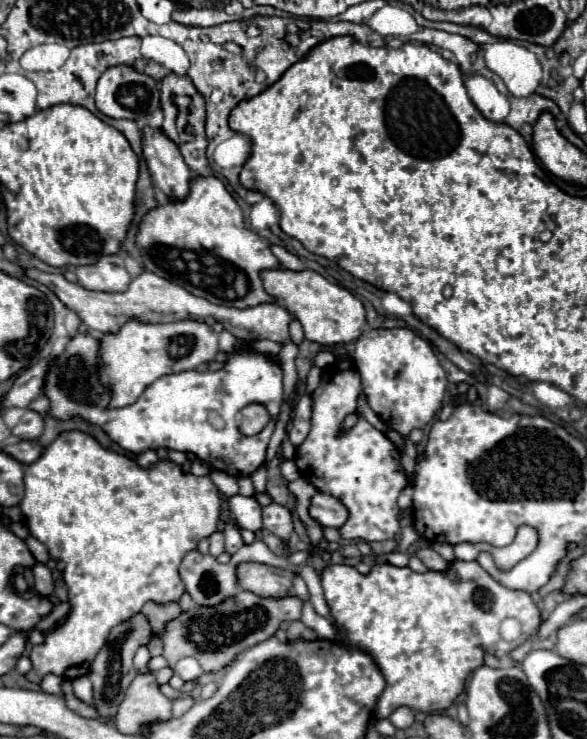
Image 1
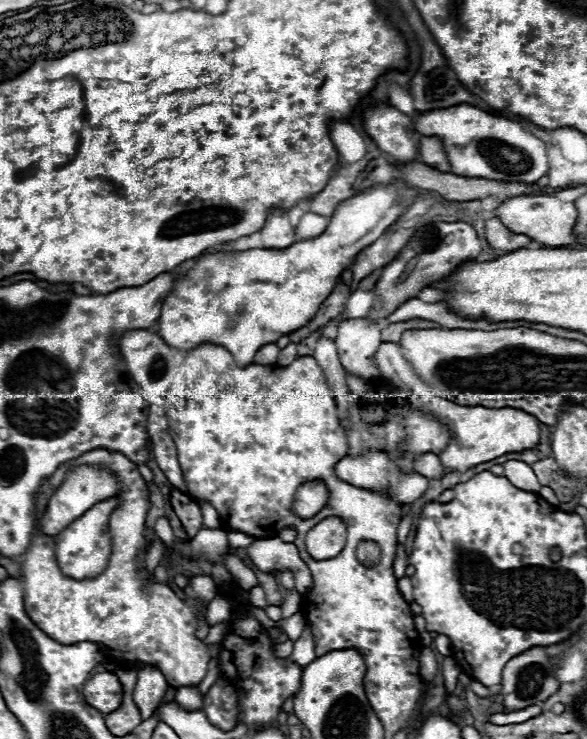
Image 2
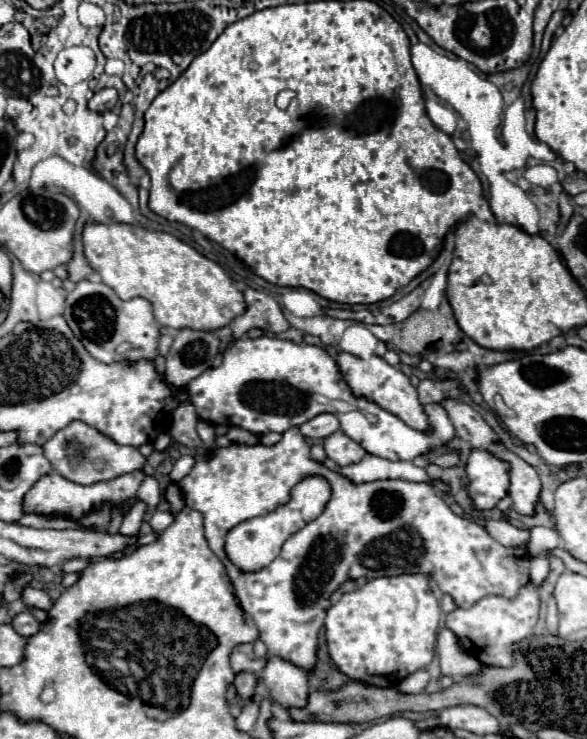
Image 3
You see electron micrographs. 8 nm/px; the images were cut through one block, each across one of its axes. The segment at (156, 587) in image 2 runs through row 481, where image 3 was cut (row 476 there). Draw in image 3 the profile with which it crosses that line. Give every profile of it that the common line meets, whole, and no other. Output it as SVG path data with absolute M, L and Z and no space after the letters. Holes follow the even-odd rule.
M134 470L130 474L122 474L122 476L118 476L114 480L108 480L108 482L96 482L96 484L90 484L90 486L80 486L80 484L68 482L64 476L52 472L48 476L42 476L28 490L28 494L24 498L24 510L26 512L36 512L36 514L46 514L46 516L60 514L60 516L70 516L70 518L76 520L80 512L88 514L92 509L100 508L100 504L112 503L119 505L128 500L128 498L134 498L142 478L144 478L144 472L142 470Z

